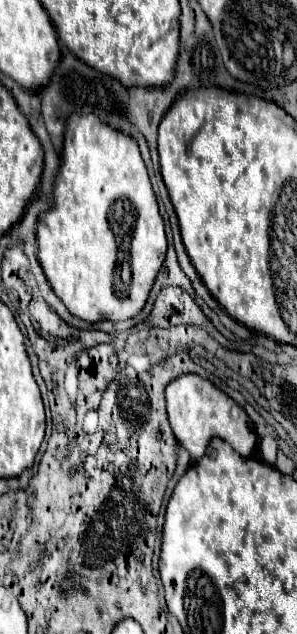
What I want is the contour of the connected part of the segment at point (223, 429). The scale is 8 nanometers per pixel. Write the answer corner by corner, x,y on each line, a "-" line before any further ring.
183,374
167,384
167,414
175,438
195,460
205,456
205,448
211,438
221,438
233,444
235,452
243,458
249,458
257,446
257,432
247,416
247,412
225,392
213,386
209,380
197,374

